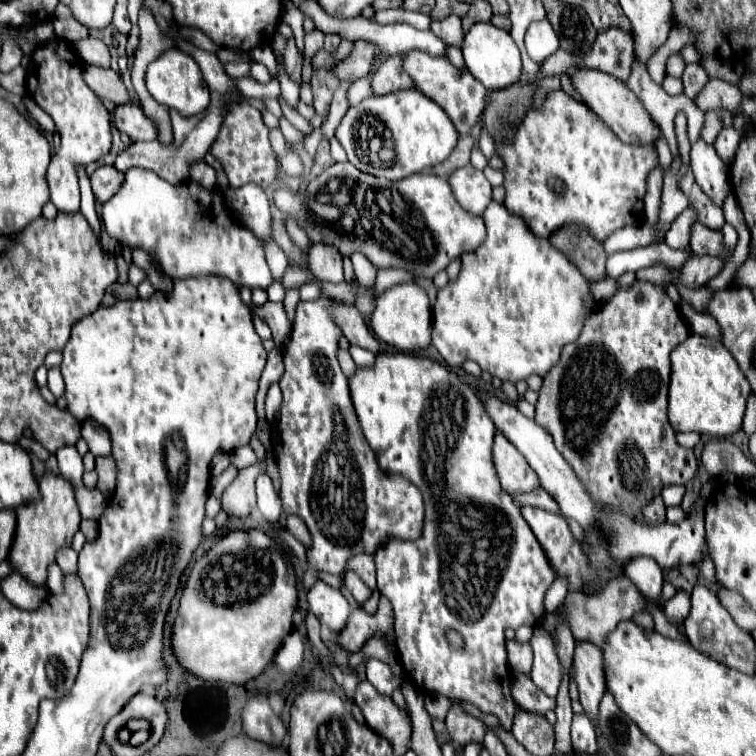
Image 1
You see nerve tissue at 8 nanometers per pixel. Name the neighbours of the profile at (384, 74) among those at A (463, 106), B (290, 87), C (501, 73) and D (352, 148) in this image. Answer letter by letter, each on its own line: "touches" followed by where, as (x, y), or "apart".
A: touches (404, 70)
B: apart
C: apart
D: touches (392, 92)

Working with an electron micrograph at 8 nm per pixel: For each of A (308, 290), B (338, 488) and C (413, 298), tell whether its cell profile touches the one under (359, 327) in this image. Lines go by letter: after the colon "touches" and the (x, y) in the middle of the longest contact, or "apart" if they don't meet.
A: apart
B: touches (335, 320)
C: touches (371, 331)

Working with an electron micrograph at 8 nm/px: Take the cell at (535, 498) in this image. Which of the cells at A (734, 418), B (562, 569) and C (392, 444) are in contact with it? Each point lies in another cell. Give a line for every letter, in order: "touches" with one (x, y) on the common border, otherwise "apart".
A: apart
B: touches (541, 508)
C: touches (515, 501)

